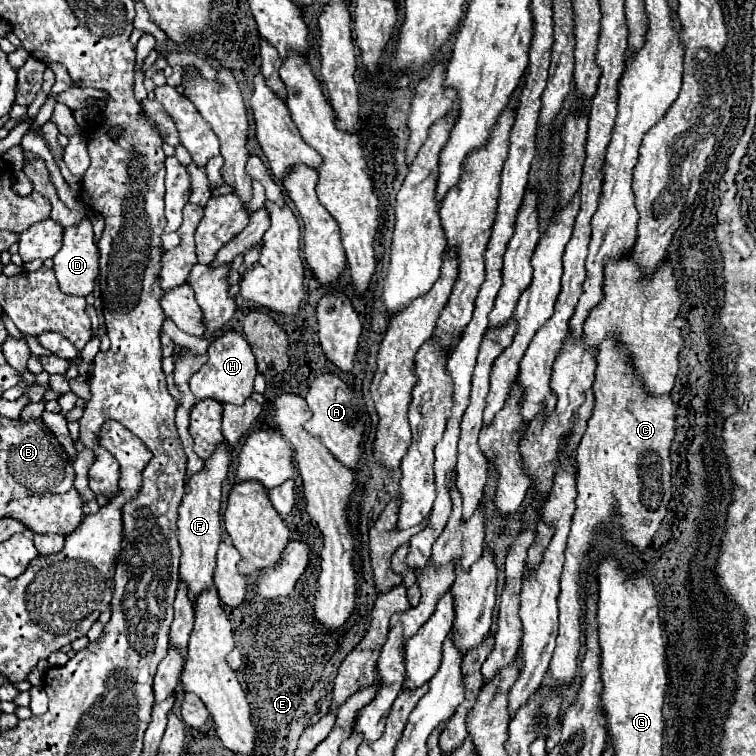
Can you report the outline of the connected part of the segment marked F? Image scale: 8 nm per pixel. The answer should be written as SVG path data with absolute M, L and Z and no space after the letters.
M220 444L216 454L204 462L204 468L190 478L186 484L186 494L182 498L178 510L178 540L182 548L180 558L180 578L190 588L190 600L194 602L196 596L212 586L212 574L216 564L218 544L222 542L222 528L220 528L220 504L222 504L222 482L228 474L228 456L226 446Z

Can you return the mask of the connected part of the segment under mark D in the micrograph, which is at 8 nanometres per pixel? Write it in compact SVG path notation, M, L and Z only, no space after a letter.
M90 220L64 230L64 244L54 256L58 286L70 296L88 296L98 278L98 248Z

